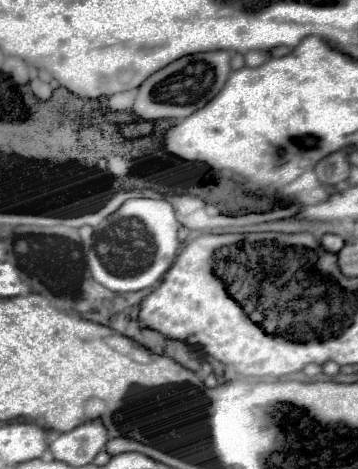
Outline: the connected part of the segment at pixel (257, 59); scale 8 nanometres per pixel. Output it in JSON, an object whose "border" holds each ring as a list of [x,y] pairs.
{"border":[[[248,51],[248,53],[244,55],[246,67],[258,67],[258,65],[262,65],[266,59],[268,59],[268,53],[266,53],[266,51]]]}

